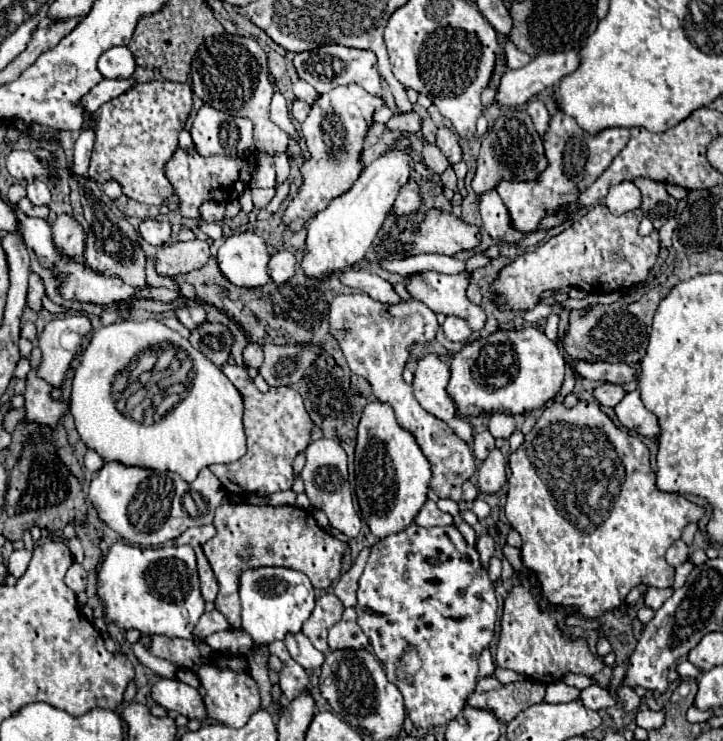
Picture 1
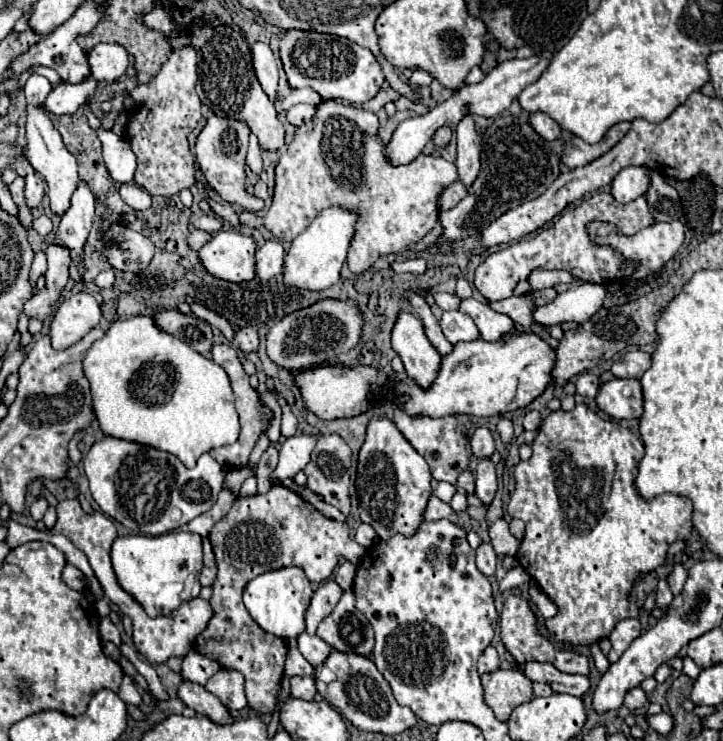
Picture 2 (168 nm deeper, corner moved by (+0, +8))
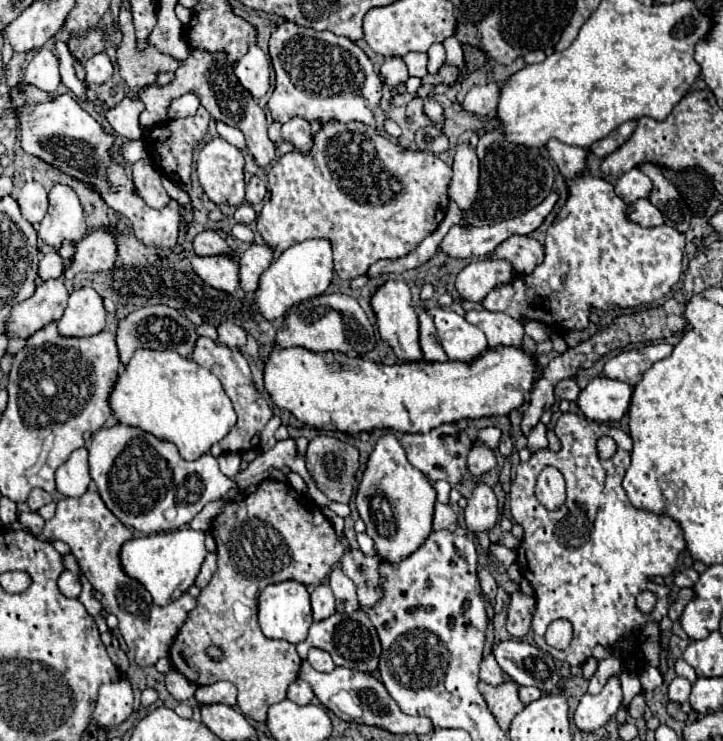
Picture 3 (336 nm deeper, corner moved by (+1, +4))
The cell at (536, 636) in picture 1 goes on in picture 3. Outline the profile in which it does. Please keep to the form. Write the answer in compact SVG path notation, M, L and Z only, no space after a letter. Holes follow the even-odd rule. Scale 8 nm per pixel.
M513 593L507 609L507 631L511 637L521 639L529 631L529 621L535 611L535 599L523 593Z

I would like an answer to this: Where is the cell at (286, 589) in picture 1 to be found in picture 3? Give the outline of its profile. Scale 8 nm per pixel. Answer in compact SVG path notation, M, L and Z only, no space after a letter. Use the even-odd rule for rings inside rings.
M281 581L281 583L267 585L259 593L257 617L259 617L259 627L261 627L263 635L269 637L269 639L285 639L289 643L305 641L307 631L313 623L307 587L303 583L297 583L297 581Z

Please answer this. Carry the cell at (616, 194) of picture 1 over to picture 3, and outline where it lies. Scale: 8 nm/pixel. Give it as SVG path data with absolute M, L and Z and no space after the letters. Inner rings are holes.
M633 167L631 171L623 173L617 181L615 181L615 191L617 195L625 201L625 203L635 203L641 197L647 197L651 191L651 179L639 169Z

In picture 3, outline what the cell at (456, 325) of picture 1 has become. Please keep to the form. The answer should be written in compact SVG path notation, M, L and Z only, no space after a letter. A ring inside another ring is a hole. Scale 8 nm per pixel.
M427 309L433 317L439 341L449 357L449 361L473 361L477 355L487 349L487 339L483 331L469 321L465 321L459 313L451 309Z

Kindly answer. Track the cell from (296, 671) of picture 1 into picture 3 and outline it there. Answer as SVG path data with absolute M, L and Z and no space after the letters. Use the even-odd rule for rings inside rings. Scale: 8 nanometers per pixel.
M295 679L287 689L287 699L291 699L297 705L307 705L307 703L311 703L313 697L315 697L315 693L313 693L311 685L301 679Z

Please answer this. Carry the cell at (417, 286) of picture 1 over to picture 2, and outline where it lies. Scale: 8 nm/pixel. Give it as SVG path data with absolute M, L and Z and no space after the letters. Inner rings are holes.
M462 299L460 311L472 317L476 327L480 329L482 339L486 341L498 341L500 337L504 337L514 329L514 321L508 315L496 313L486 303L480 303L476 299Z

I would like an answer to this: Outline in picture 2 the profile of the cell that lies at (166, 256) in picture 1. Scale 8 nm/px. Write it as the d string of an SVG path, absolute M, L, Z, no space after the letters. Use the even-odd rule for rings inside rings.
M196 229L196 231L192 231L192 233L190 233L190 237L188 237L188 245L190 245L194 251L200 251L200 249L210 241L210 239L212 239L212 235L210 235L210 233Z

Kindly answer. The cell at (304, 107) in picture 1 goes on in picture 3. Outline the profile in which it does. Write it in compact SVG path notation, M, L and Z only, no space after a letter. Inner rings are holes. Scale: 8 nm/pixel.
M293 117L287 123L283 123L283 131L281 131L285 141L291 141L297 151L309 151L309 147L313 145L313 139L309 135L309 123L301 117Z

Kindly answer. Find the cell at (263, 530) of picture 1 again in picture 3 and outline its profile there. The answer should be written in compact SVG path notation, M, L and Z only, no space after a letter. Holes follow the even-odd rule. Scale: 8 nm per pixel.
M265 479L259 489L251 495L247 495L243 501L231 501L227 503L225 511L217 515L211 523L211 535L217 543L217 573L209 581L205 589L201 589L201 595L197 597L197 609L189 613L189 619L181 627L173 647L171 647L171 661L173 667L185 675L195 685L209 685L221 679L227 679L235 683L239 697L237 705L253 721L265 721L267 709L273 703L279 703L287 697L287 687L297 679L301 657L295 651L295 645L289 641L275 641L267 639L259 625L257 625L257 593L279 581L299 581L303 585L321 585L321 581L331 573L333 567L341 563L341 557L345 551L349 551L347 537L339 537L333 529L331 521L321 513L321 509L315 505L315 501L309 495L297 493L293 487L289 487L283 481ZM209 647L219 647L223 651L223 659L211 659L207 655Z

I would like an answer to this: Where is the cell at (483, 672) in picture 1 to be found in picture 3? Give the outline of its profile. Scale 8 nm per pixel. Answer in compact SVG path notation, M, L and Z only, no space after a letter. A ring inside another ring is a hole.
M493 653L485 655L483 661L481 661L481 681L489 683L489 685L503 683L503 671L501 671L499 663L495 661L495 655Z

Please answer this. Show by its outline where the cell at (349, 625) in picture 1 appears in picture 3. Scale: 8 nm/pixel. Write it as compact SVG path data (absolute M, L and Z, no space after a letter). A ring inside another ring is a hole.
M361 611L351 613L351 615L347 615L347 613L335 613L329 619L313 623L311 629L309 629L309 637L303 643L297 645L297 653L299 653L299 657L303 661L307 659L309 647L319 647L319 649L327 651L333 657L335 665L359 669L359 671L365 671L365 673L371 673L371 671L377 669L379 655L381 655L381 645L379 645L377 631L371 625L369 617L365 613L361 613Z

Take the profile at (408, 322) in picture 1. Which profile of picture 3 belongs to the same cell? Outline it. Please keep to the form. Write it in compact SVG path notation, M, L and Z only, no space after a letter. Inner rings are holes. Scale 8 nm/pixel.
M443 423L443 425L435 427L433 431L429 431L429 435L403 435L401 445L403 445L411 465L415 465L429 481L443 479L443 481L451 483L451 487L455 487L463 479L463 473L467 471L465 459L467 459L469 447L471 447L471 439L455 423Z

